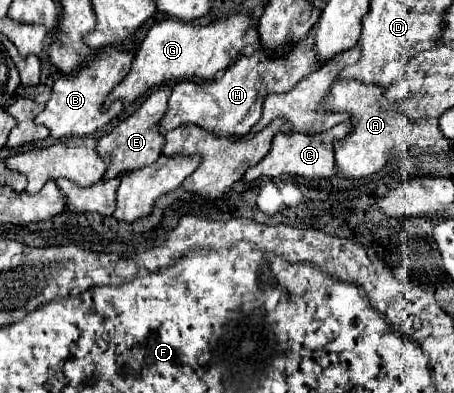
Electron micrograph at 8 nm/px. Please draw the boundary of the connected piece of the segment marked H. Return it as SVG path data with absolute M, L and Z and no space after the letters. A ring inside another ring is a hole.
M307 35L303 41L299 41L299 45L295 45L285 57L269 59L263 51L255 51L249 57L241 57L233 67L225 69L221 81L189 81L175 85L169 97L167 113L159 121L159 133L165 135L173 127L181 125L197 125L217 137L243 135L261 119L261 107L267 93L285 93L299 79L317 71L319 67L321 65L317 65L313 55L313 35Z

